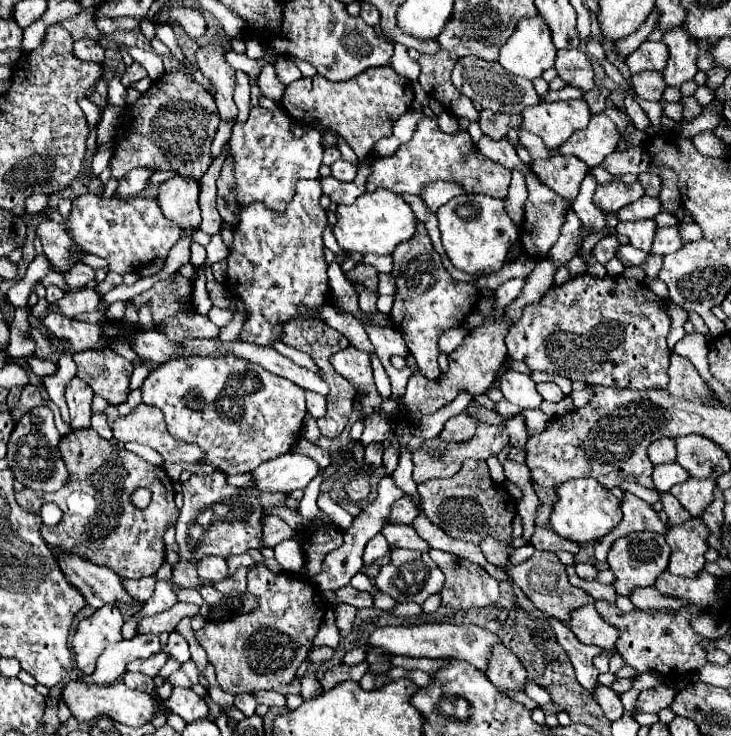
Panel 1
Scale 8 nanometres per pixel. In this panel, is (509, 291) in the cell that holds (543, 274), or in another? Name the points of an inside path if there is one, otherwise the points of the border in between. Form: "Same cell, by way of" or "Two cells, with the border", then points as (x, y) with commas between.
Two cells, with the border (505, 311), (506, 307), (513, 300), (516, 300), (520, 296), (520, 293), (523, 291), (524, 285), (526, 284), (526, 277)

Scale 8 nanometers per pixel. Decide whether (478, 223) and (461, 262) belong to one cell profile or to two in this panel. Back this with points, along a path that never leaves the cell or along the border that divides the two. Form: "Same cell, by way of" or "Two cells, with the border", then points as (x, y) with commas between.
Same cell, by way of (472, 245), (459, 251)

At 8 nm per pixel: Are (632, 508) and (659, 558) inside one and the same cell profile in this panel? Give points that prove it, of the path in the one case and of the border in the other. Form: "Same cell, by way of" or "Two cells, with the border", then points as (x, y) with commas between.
Two cells, with the border (607, 561), (607, 556), (610, 547), (616, 539), (640, 531), (658, 532), (666, 535)

